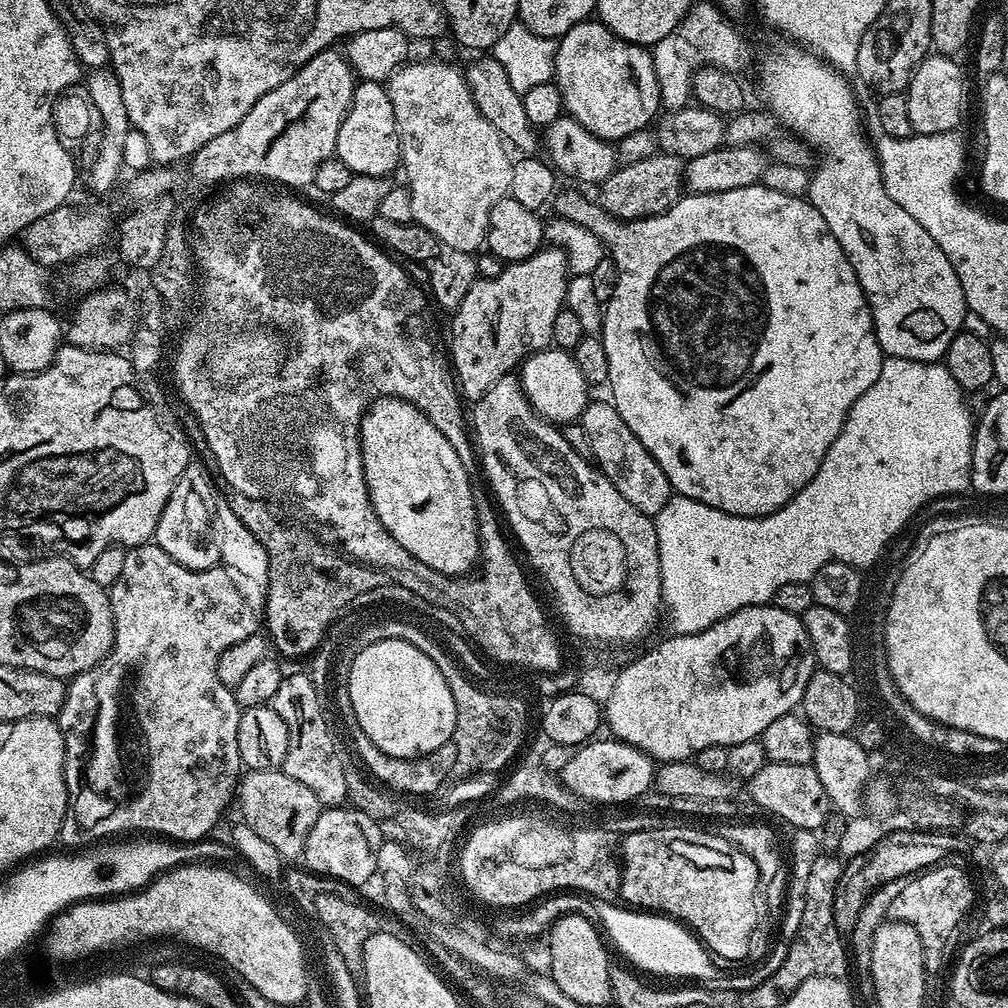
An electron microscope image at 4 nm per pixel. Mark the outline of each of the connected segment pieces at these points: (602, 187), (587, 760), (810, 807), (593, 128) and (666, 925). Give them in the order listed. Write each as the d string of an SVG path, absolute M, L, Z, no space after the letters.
M653 154L633 164L617 167L599 185L598 203L615 220L644 220L662 214L682 195L685 161L679 156Z
M593 738L587 744L577 747L572 756L558 772L565 786L592 804L628 804L636 800L647 788L653 787L657 765L652 757L615 738L600 740Z
M764 762L764 765L753 774L752 781L748 784L748 792L762 811L792 824L793 829L820 830L828 820L828 812L830 813L828 795L811 764L790 766Z
M589 18L578 22L578 26L570 26L570 30L566 30L566 34L559 37L554 70L554 83L562 94L564 112L573 116L599 140L618 142L630 134L645 131L661 111L660 80L656 77L651 51L645 45L631 44L614 34L599 19Z
M595 899L594 910L596 912L595 919L601 924L605 935L609 941L614 942L617 951L624 957L627 952L630 954L644 954L644 969L643 973L647 975L654 974L656 976L664 976L666 978L692 978L701 982L703 978L714 978L714 965L717 961L713 958L712 954L701 943L698 936L690 931L685 925L681 924L673 917L667 917L663 914L636 911L628 913L618 906L610 904L611 901L603 899Z

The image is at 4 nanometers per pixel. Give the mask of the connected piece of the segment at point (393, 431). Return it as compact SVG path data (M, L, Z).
M377 400L360 423L360 449L364 459L364 477L370 502L386 530L394 534L398 546L410 550L418 562L430 566L443 576L464 578L477 567L480 558L477 493L472 492L470 473L459 458L459 447L448 441L440 424L430 422L425 412L404 400Z

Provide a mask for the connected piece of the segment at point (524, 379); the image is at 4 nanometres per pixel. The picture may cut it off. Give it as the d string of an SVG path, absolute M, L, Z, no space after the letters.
M549 346L542 352L534 352L520 365L518 375L533 412L550 424L565 426L571 420L572 423L579 421L590 402L590 385L582 378L571 352L562 352L555 346Z

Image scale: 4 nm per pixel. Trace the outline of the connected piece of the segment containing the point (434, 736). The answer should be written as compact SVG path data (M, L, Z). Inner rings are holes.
M388 640L383 646L377 646L361 658L356 669L350 673L350 712L358 718L358 727L365 736L386 754L394 758L415 758L425 756L438 746L447 744L452 739L456 728L456 707L454 694L442 678L442 670L418 646L410 646L405 640Z

